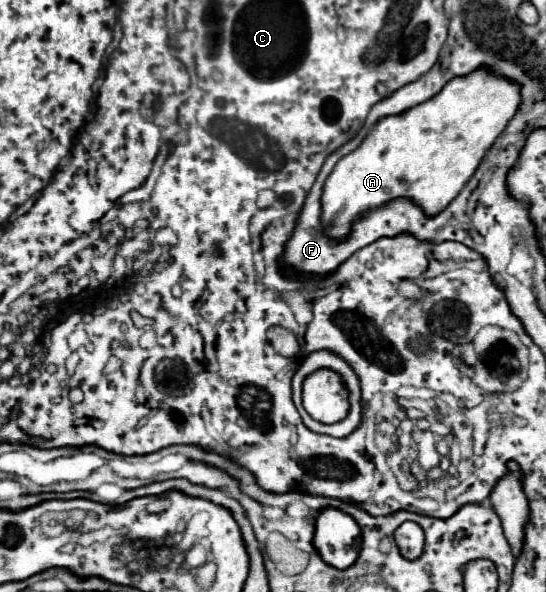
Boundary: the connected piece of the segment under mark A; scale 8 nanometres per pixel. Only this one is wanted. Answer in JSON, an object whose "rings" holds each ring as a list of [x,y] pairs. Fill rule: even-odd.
{"rings":[[[479,66],[477,70],[465,76],[457,76],[449,80],[441,88],[441,92],[435,94],[431,100],[425,100],[423,104],[417,104],[401,114],[381,118],[365,136],[361,146],[351,154],[343,156],[335,164],[333,172],[329,174],[323,186],[321,218],[325,232],[331,238],[343,238],[349,234],[351,224],[359,216],[399,196],[407,196],[415,200],[419,206],[423,206],[427,216],[435,216],[461,192],[467,180],[475,174],[477,166],[493,146],[495,138],[515,116],[519,104],[521,104],[521,86],[517,82],[509,80],[503,74],[495,74],[489,66]]]}

